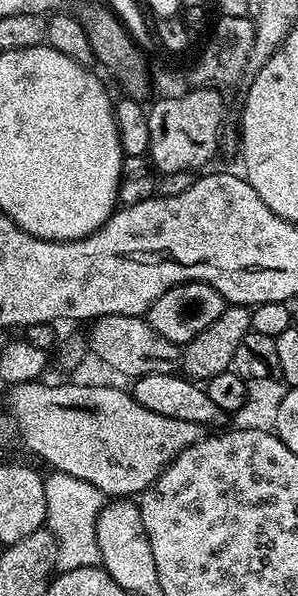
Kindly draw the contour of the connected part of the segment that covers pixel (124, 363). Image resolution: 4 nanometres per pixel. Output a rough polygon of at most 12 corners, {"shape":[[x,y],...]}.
{"shape":[[141,315],[89,324],[88,347],[130,381],[180,367]]}

